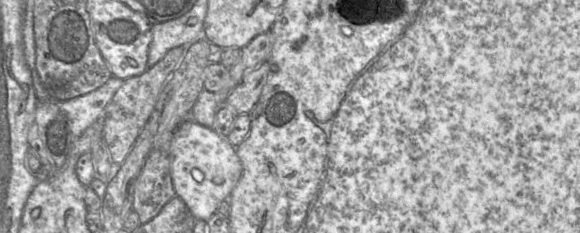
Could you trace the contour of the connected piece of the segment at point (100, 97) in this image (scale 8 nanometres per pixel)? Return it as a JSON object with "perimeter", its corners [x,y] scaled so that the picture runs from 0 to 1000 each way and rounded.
{"perimeter":[[[193,326],[176,369],[147,408],[109,438],[91,438],[98,442],[114,494],[128,592],[140,584],[148,549],[176,498],[212,348]]]}

